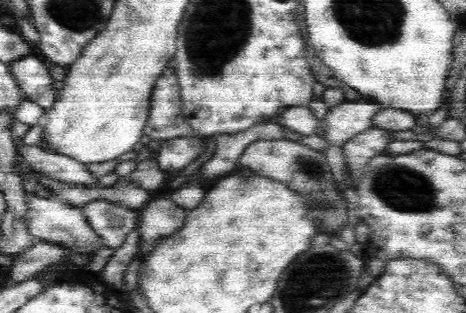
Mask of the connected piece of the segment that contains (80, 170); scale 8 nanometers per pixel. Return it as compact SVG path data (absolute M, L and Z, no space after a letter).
M25 145L17 147L17 153L25 158L25 164L31 170L63 181L75 187L99 187L96 177L85 165L71 157L53 153L38 145Z

